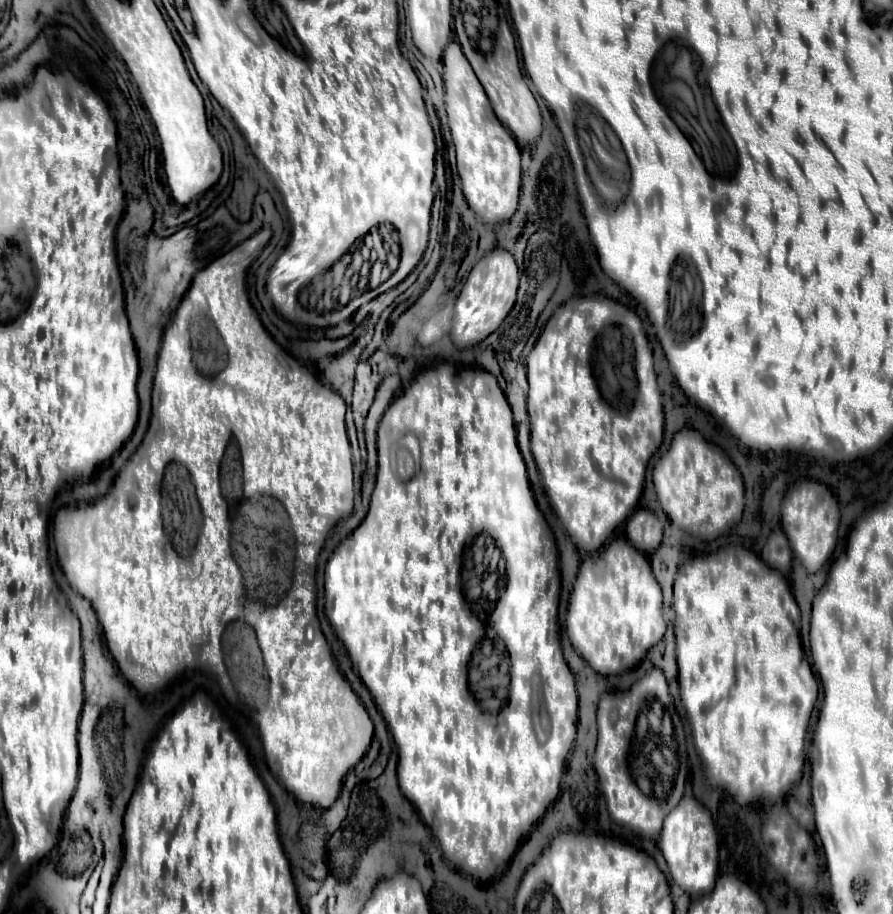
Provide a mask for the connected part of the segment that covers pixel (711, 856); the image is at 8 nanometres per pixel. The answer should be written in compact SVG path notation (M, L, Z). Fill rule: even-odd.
M684 797L664 819L664 829L658 843L674 883L688 895L708 893L714 887L718 871L718 837L710 811L694 797Z

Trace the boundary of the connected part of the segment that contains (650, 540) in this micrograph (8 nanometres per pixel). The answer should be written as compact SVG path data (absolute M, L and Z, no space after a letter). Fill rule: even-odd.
M638 509L626 521L626 539L642 555L650 557L662 543L662 523L648 509Z

